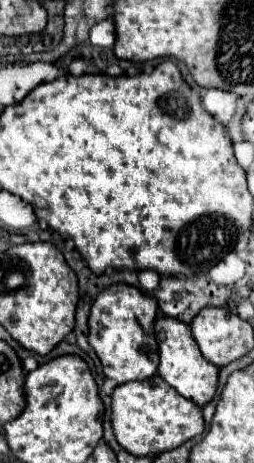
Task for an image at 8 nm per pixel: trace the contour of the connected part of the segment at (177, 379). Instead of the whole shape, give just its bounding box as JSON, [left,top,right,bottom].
[154,316,218,406]

